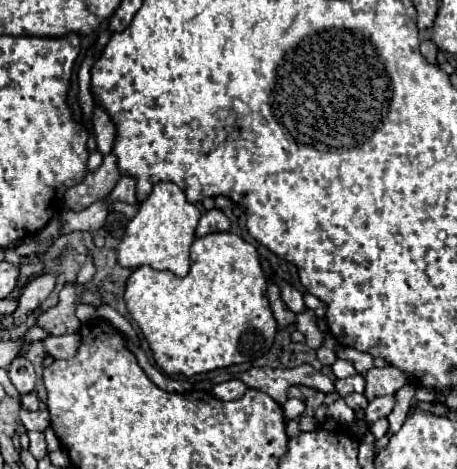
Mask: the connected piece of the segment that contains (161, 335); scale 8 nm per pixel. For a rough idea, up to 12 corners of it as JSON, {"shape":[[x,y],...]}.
{"shape":[[194,239],[190,273],[144,265],[126,307],[156,365],[262,357],[278,327],[256,247]]}

